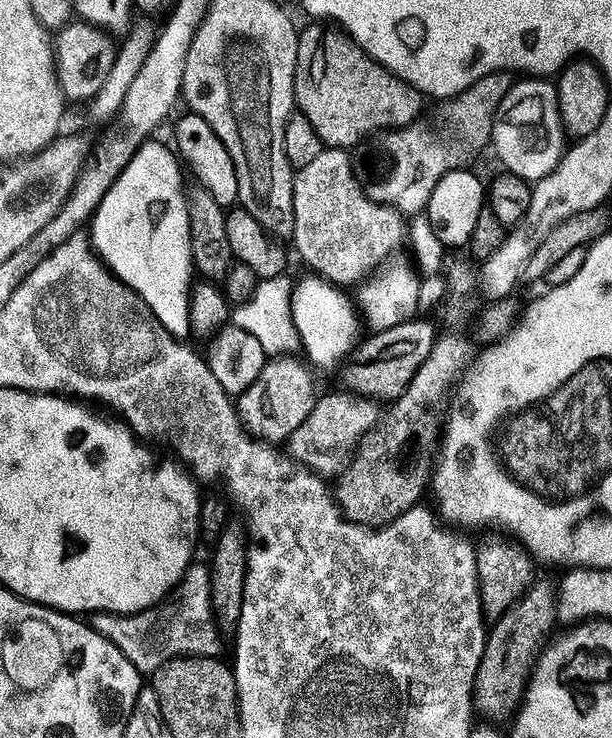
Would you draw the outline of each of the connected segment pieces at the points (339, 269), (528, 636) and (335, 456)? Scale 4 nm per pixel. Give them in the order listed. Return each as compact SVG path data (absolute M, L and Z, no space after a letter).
M324 146L311 163L293 173L292 242L311 271L337 286L357 285L367 279L379 263L388 260L386 250L392 244L399 249L406 236L403 215L370 199L354 174L350 156L347 149Z
M535 581L520 596L518 602L500 617L497 617L487 631L482 660L475 674L472 691L472 707L481 721L507 721L515 713L527 687L532 666L539 655L541 646L551 635L556 619L555 585L548 582Z
M342 394L319 395L302 426L286 442L286 452L296 463L303 464L317 475L337 477L351 463L351 458L360 440L367 436L379 423L379 405L373 399Z

